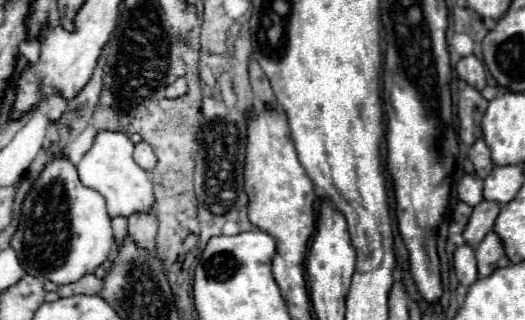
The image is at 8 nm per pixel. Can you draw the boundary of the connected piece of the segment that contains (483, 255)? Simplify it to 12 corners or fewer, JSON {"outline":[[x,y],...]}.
{"outline":[[492,231],[476,247],[478,275],[488,277],[504,255]]}

